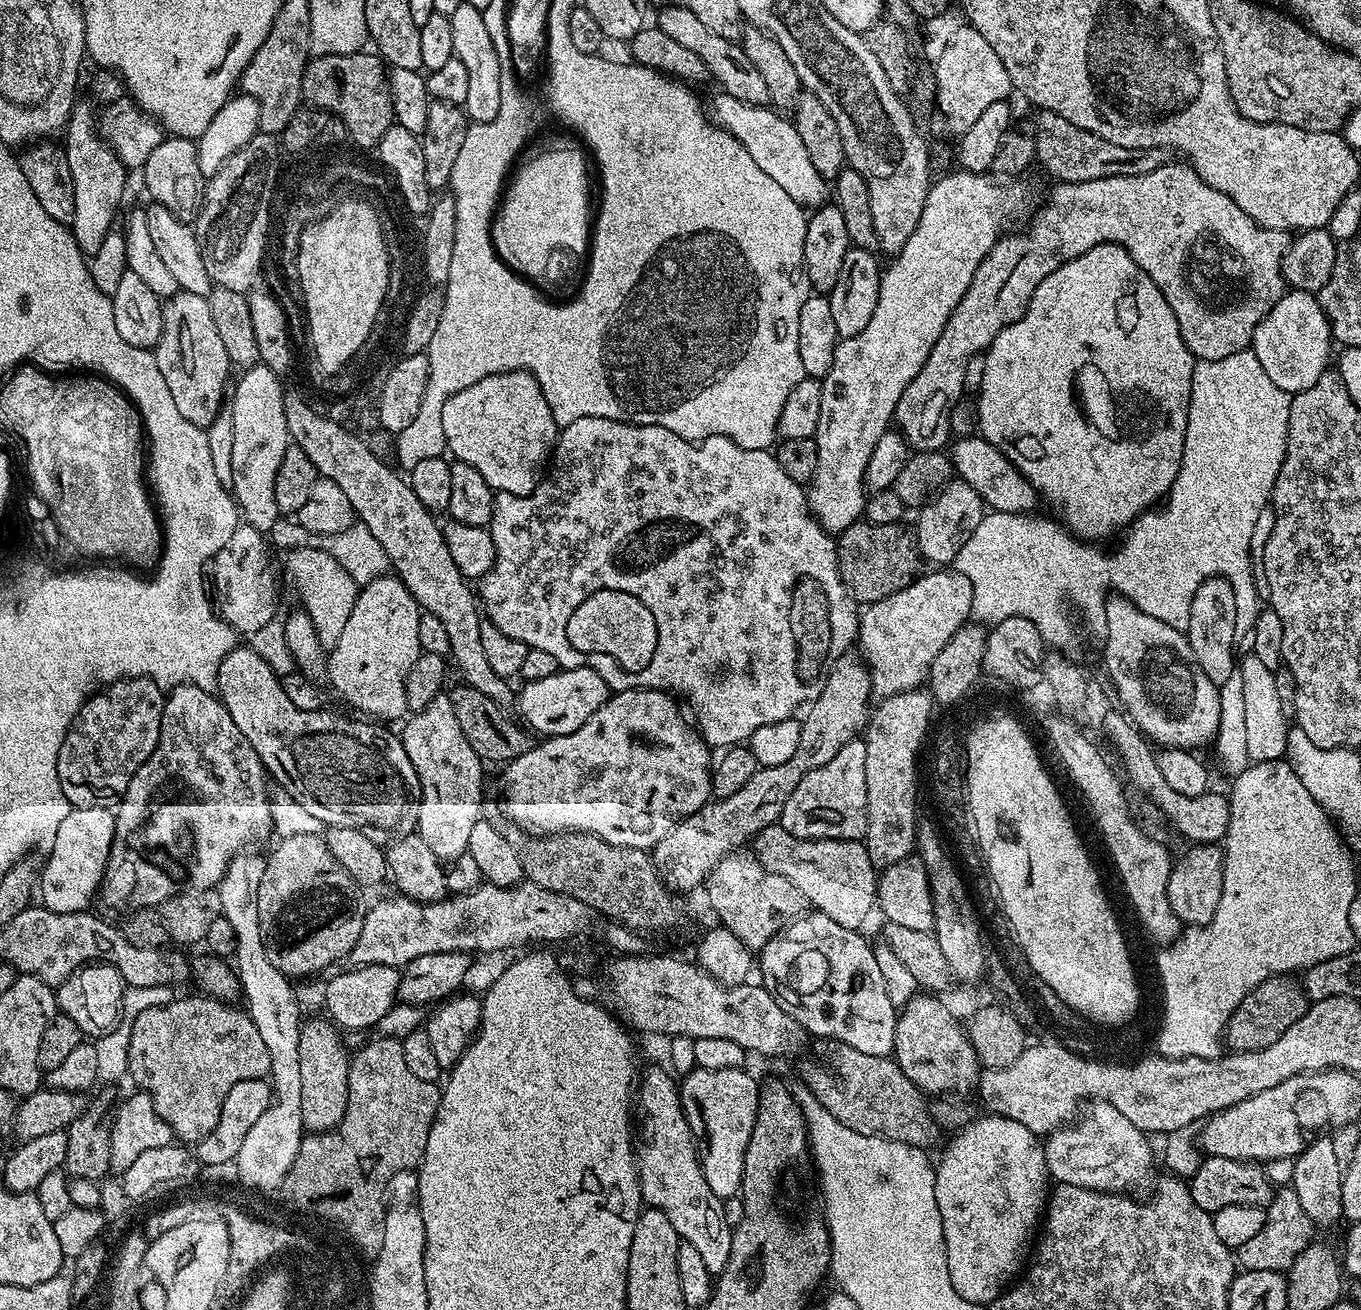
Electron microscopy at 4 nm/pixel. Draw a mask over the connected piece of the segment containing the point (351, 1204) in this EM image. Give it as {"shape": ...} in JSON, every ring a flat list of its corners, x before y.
{"shape":[[377,1035,375,1039,362,1045,351,1057,348,1066,348,1101,342,1122,328,1132,305,1135,298,1146,294,1166,290,1166,286,1178,281,1182,287,1196,296,1200,296,1204,313,1206,316,1211,340,1218,345,1228,359,1241,360,1247,368,1253,376,1252,386,1235,384,1199,390,1178,402,1170,415,1169,424,1159,426,1138,430,1138,430,1126,436,1121,442,1091,439,1083,417,1078,406,1067,402,1039,382,1035]]}

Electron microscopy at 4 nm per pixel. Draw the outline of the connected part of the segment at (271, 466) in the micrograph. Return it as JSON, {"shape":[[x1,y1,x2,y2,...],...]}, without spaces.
{"shape":[[261,364,245,369,241,375,230,398,234,414,234,470,230,491,243,523,268,534,282,519,278,502,274,502,274,477,290,443,283,406,285,389,281,377]]}

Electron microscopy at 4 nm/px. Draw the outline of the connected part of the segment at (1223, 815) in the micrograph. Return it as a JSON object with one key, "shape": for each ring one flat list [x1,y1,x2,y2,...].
{"shape":[[1123,711,1112,712,1104,720,1104,732,1108,735,1110,743,1116,747,1120,760,1124,763,1124,770,1132,779,1133,784,1144,796,1149,796,1158,807,1164,811,1164,816,1185,836,1192,840,1193,845,1216,844,1223,841,1228,835,1230,826,1230,806,1228,796,1225,793,1209,790,1201,796,1186,798,1186,794,1177,794,1173,788,1164,780,1158,770,1156,752,1147,736,1128,719]]}

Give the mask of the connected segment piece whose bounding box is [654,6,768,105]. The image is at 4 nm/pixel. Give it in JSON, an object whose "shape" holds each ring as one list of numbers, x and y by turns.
{"shape":[[665,6,657,14,656,20,654,16,654,24,655,27,662,30,662,34,670,34,670,38,674,38,680,45,686,46,686,50,698,54,698,58,702,58,702,62,706,62,709,77,713,81,716,79,724,87,721,89,727,95,738,98,744,104,768,104,766,81,762,78,762,74,758,74,754,62,750,62,750,58,746,58,743,47,737,41,722,38,718,34,714,34,714,30,706,30,706,26,702,26,702,22,698,22,698,18,694,18,694,14,690,14,688,8]]}

